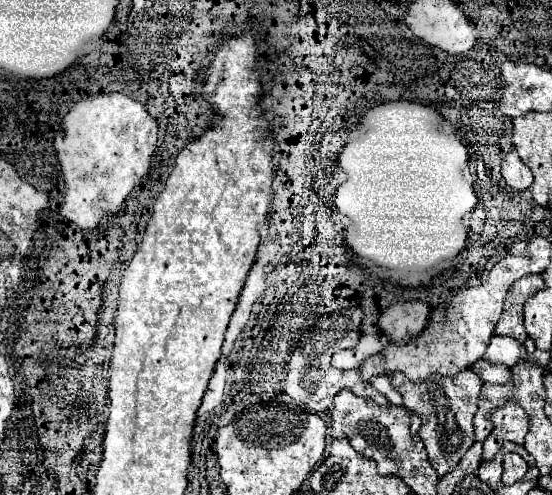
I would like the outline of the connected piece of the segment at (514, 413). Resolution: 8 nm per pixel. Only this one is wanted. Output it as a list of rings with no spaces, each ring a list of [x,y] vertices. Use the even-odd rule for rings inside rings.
[[[508,401],[504,407],[494,411],[490,421],[494,423],[494,429],[490,437],[483,442],[482,463],[494,459],[494,455],[500,451],[504,441],[522,445],[524,435],[528,433],[528,415],[514,401]]]

